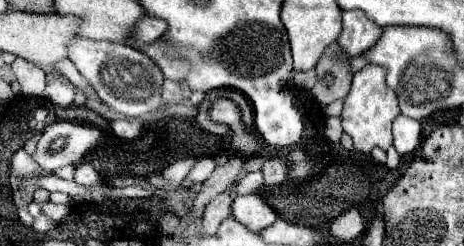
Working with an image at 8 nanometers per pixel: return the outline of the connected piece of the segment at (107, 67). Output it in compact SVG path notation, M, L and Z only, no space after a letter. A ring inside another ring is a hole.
M74 38L68 44L68 58L76 66L76 70L84 76L84 80L88 80L94 86L102 102L106 102L120 114L136 118L164 106L160 98L160 86L164 82L162 70L144 52L130 48L126 44Z

